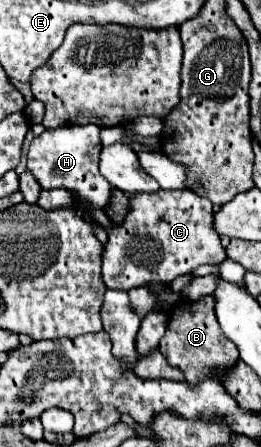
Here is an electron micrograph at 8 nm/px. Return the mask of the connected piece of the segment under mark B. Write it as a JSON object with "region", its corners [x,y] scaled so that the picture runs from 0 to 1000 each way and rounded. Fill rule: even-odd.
{"region":[[[690,664],[690,673],[659,687],[644,700],[644,732],[636,749],[613,763],[613,790],[636,799],[636,808],[659,821],[682,821],[705,839],[720,861],[751,866],[766,852],[812,843],[843,852],[843,839],[874,834],[912,808],[912,781],[874,754],[858,754],[843,723],[828,718],[820,700],[820,673],[828,664],[766,664],[759,673],[728,673],[713,664]]]}

